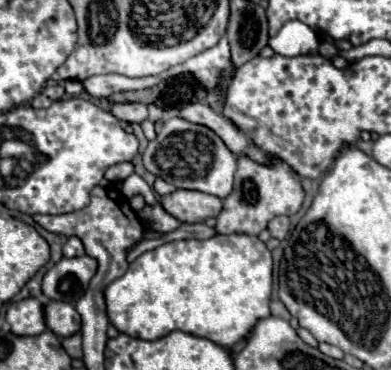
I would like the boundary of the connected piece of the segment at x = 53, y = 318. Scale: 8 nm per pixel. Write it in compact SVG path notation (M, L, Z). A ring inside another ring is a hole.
M50 301L44 307L44 313L48 329L60 337L70 337L82 329L82 317L70 303Z

